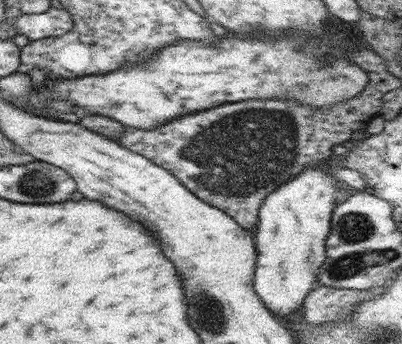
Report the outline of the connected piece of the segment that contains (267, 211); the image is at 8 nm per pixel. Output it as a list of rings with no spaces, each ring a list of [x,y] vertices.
[[[309,166],[264,198],[259,209],[258,227],[253,234],[258,255],[253,287],[266,307],[281,320],[288,322],[289,315],[300,309],[306,295],[318,285],[318,269],[326,259],[326,239],[332,229],[332,212],[341,199],[340,194],[343,191],[364,189],[364,176],[358,170],[345,167],[330,175]]]

